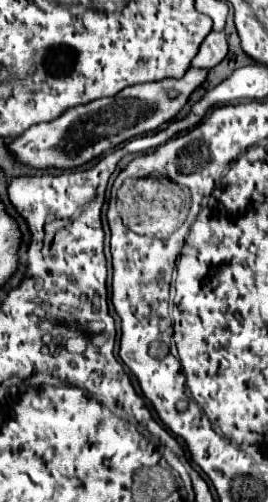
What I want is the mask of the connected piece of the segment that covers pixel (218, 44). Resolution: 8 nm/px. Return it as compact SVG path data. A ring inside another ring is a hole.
M211 32L201 44L201 50L193 58L193 68L213 68L227 56L227 36L225 32Z

